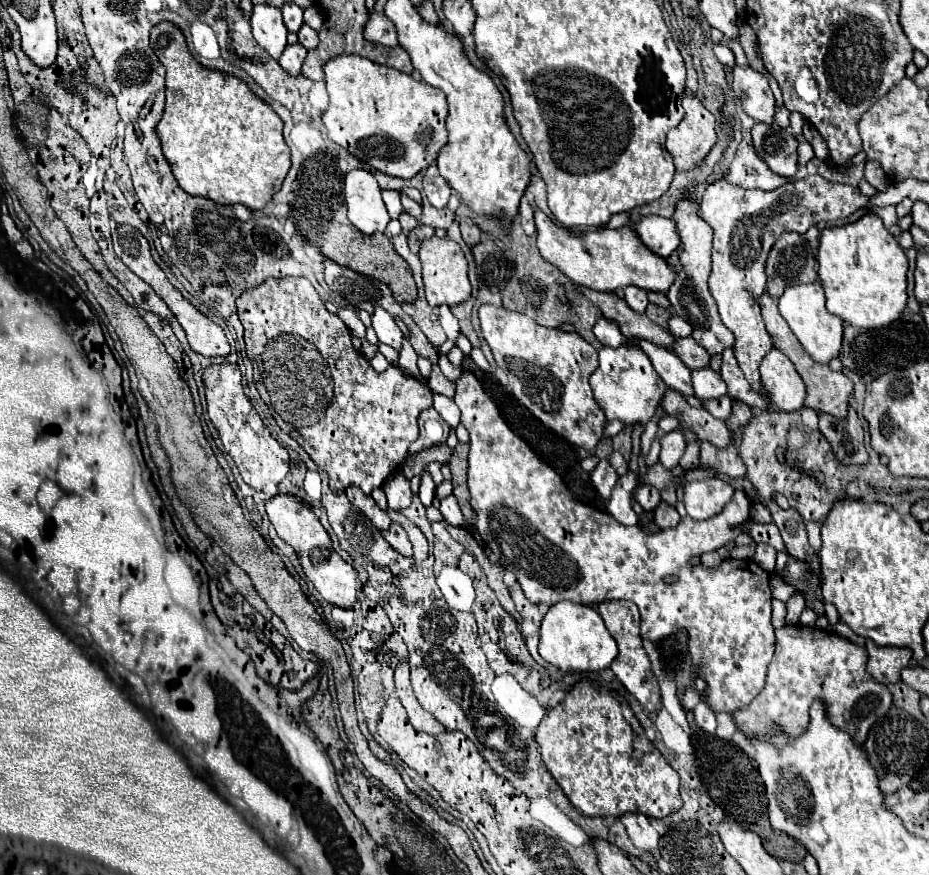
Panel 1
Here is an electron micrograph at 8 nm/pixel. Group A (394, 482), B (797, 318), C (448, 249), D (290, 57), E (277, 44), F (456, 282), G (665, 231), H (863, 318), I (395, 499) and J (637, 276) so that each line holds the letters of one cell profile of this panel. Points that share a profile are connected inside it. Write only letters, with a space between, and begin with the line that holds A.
A I
B
C F
D
E
G
H
J

